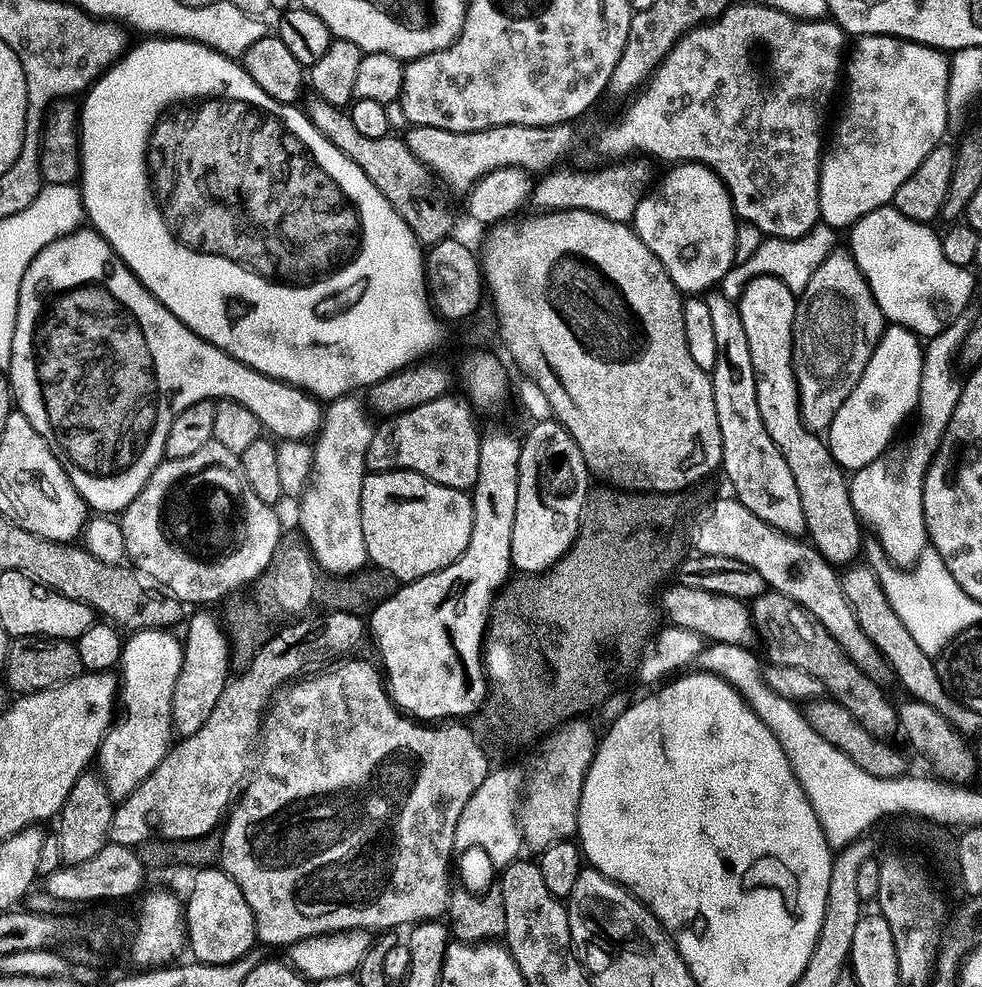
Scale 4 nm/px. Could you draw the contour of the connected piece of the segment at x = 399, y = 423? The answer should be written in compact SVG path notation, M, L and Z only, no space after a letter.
M449 394L401 416L391 417L385 423L388 425L377 431L368 451L369 473L410 471L439 486L471 493L480 480L482 431L476 421L477 409L464 400Z

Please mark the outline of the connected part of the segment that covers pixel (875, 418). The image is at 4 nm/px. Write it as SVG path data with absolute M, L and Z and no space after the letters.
M889 327L880 345L874 350L874 358L870 358L870 366L866 366L866 374L862 374L862 382L846 398L846 406L838 410L838 418L834 418L832 427L826 433L826 443L832 450L832 457L840 463L840 467L849 473L861 472L893 447L892 439L896 431L908 420L908 415L917 411L922 390L922 374L924 373L925 345L921 337L908 328Z

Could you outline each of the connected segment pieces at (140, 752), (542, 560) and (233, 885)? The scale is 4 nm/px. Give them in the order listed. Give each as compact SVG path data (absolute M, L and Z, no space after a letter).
M155 628L127 637L122 669L122 719L109 732L100 747L98 770L104 777L110 798L123 802L162 766L174 747L172 699L184 670L184 644L168 630Z
M553 418L533 423L528 437L523 437L518 470L518 510L514 514L514 542L512 543L512 567L526 576L543 576L553 566L560 563L580 536L580 526L584 522L584 509L588 507L588 497L594 488L594 477L588 471L588 463L578 446L578 442L568 433L560 421Z
M219 866L201 868L192 880L192 893L186 896L186 944L193 952L195 959L202 964L214 967L226 967L238 962L257 947L256 923L254 910L250 910L250 902L246 902L246 894L238 890L238 882L230 878Z

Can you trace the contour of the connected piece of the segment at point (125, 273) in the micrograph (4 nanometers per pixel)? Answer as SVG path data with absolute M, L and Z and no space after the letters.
M81 230L61 240L55 240L53 244L47 244L34 258L30 270L26 270L26 278L22 278L22 290L18 302L18 322L14 330L14 346L12 347L12 361L6 370L6 375L12 385L12 395L18 405L18 411L24 415L46 438L46 442L52 448L52 452L60 459L60 465L66 470L66 474L72 479L72 484L78 490L80 497L88 503L89 509L98 511L100 514L123 514L132 503L146 490L150 478L158 470L158 466L164 463L166 457L167 439L170 438L170 430L174 430L174 422L182 410L190 410L198 402L214 400L223 402L233 400L242 406L246 406L252 414L260 420L261 429L273 432L273 437L280 436L281 441L303 440L311 441L320 435L324 425L325 409L317 397L307 393L302 388L294 388L291 384L283 384L269 376L264 376L258 370L238 362L232 356L228 356L221 348L215 348L210 342L203 340L198 334L194 334L181 322L162 302L158 302L142 286L142 282L124 265L119 254L95 230Z

